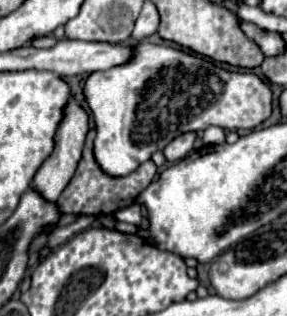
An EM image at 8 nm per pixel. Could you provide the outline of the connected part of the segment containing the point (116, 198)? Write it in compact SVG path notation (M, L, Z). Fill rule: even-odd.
M91 129L89 135L87 135L87 143L83 147L83 157L79 161L79 167L77 167L73 179L63 189L63 193L59 195L57 205L59 205L61 213L75 213L75 215L101 215L103 213L103 215L113 215L115 211L135 203L139 193L153 181L153 177L157 173L157 167L151 159L145 161L143 165L139 165L139 169L135 169L135 173L129 173L127 177L111 177L111 175L103 173L103 169L97 165L97 161L93 157L93 137L95 137L95 129Z

